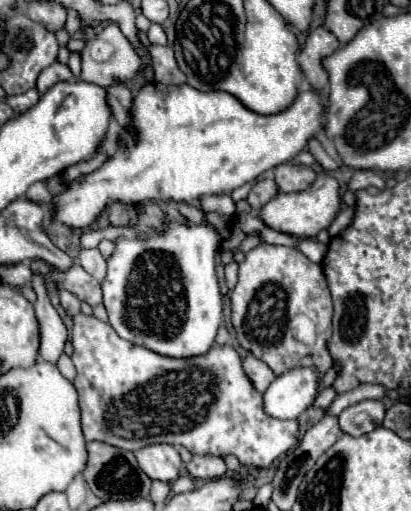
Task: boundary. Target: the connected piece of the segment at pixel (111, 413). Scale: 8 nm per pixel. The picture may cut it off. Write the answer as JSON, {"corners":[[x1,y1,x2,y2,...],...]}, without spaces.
{"corners":[[76,316,72,330,72,362,76,366,74,388,80,396,82,432,86,440,106,442,120,450,136,452,150,444,180,444,192,454,234,454,250,468,270,466,280,454,298,444,298,422,276,420,264,414,262,394,256,392,244,376,240,356,230,346,212,346,204,356,196,358,166,358,156,352,120,340,114,328,94,316]]}

